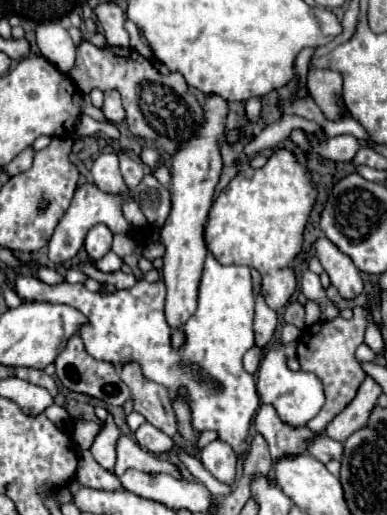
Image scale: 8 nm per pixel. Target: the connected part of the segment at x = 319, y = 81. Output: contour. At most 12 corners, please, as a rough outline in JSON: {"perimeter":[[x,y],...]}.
{"perimeter":[[310,67],[308,89],[326,119],[336,119],[342,77]]}

